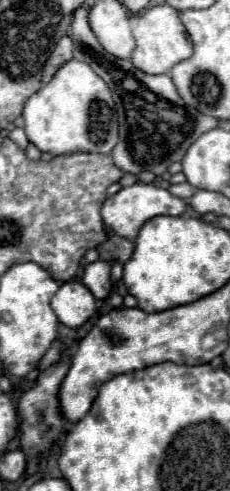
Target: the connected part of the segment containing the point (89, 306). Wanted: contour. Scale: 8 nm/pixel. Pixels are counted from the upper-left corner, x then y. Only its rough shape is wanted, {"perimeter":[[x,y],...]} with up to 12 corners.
{"perimeter":[[79,280],[65,282],[51,308],[59,322],[79,328],[97,312]]}

